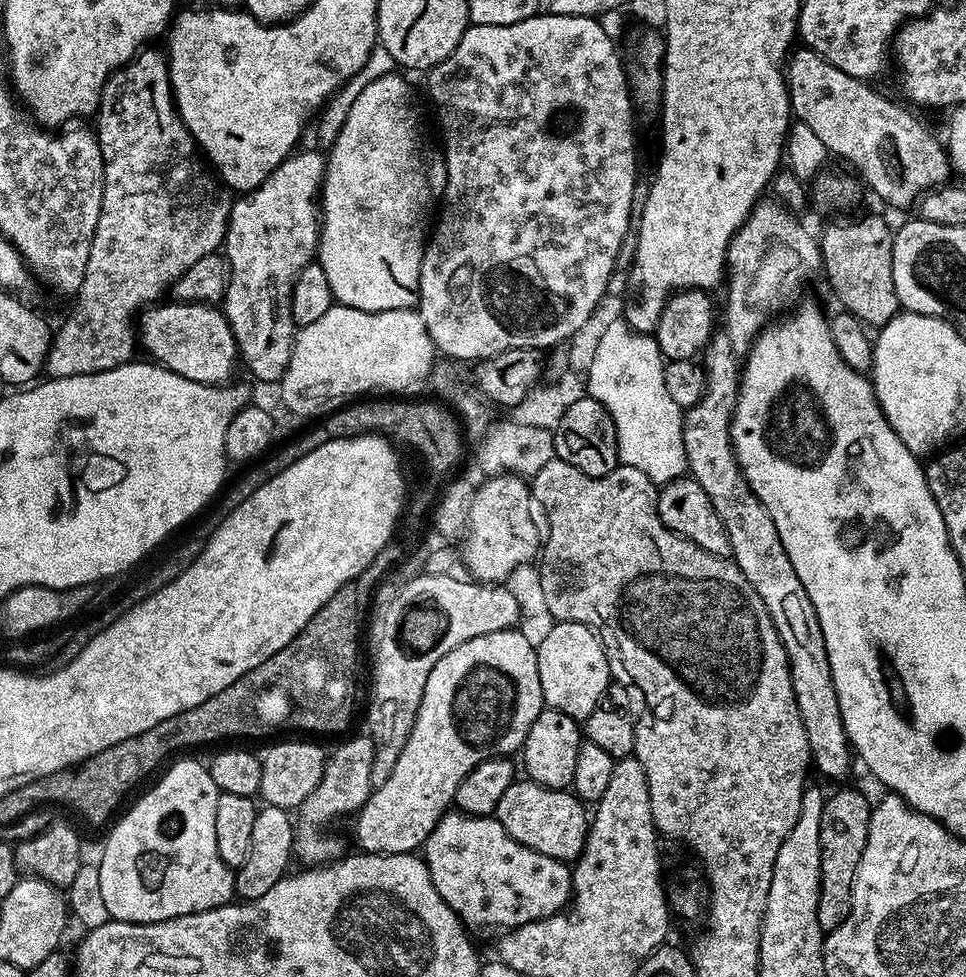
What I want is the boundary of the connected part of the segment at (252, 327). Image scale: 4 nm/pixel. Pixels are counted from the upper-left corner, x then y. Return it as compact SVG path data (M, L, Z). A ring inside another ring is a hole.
M311 150L312 152L300 152L283 160L276 169L270 174L270 178L266 178L266 182L262 182L252 192L243 193L233 203L232 213L228 216L228 233L224 235L224 242L222 245L222 255L228 262L228 289L222 301L222 311L224 317L230 322L232 333L236 339L236 347L238 349L239 357L248 366L249 370L253 372L260 380L265 380L266 383L272 384L283 381L284 372L290 366L290 358L292 357L292 347L296 341L296 333L298 331L297 325L292 322L292 291L294 290L294 282L298 278L298 274L308 264L313 263L314 257L318 252L318 245L320 243L320 230L322 227L322 208L316 205L316 199L321 199L322 189L326 184L326 156L323 151Z

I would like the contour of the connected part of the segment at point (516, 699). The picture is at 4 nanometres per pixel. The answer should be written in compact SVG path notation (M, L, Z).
M507 628L494 634L482 634L450 650L450 654L430 670L430 678L426 678L416 721L398 762L394 762L390 778L386 778L384 785L375 789L355 813L352 836L360 847L357 849L364 854L373 852L379 856L415 853L449 811L462 778L466 778L474 766L493 760L495 756L508 758L513 755L511 752L519 753L530 726L534 726L534 718L538 718L545 707L542 682L538 678L536 644L528 641L520 630Z

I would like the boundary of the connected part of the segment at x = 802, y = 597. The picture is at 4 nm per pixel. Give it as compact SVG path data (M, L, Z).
M724 330L717 331L712 339L708 342L708 347L702 353L702 365L704 370L704 394L692 408L684 412L684 433L682 434L682 442L686 446L686 462L688 463L688 472L692 479L698 482L698 486L702 486L702 490L706 490L710 502L714 506L714 510L718 510L718 518L722 518L722 526L726 526L726 534L730 538L730 553L731 559L742 570L742 574L746 574L746 578L750 582L750 586L754 586L754 590L762 598L762 602L766 606L766 610L770 614L770 618L774 622L774 626L778 630L778 638L782 642L782 646L788 655L788 665L790 666L790 678L794 686L794 696L798 702L798 712L802 714L802 724L806 726L806 738L810 742L810 750L812 751L812 762L815 771L820 771L822 775L829 776L832 780L840 780L848 772L848 767L851 766L852 760L854 764L854 753L848 742L848 735L844 729L842 722L842 714L838 710L838 694L834 690L834 678L830 674L830 658L826 654L826 642L822 638L822 626L818 622L818 614L814 610L814 602L810 602L810 594L806 594L806 586L802 586L802 582L798 578L798 574L794 570L794 566L790 566L790 558L786 554L786 550L780 541L778 530L774 526L774 518L770 518L770 514L766 510L766 506L762 506L760 499L754 494L754 490L746 482L746 478L740 469L740 463L736 461L736 451L732 445L732 415L736 409L736 397L740 395L740 377L742 375L742 364L736 356L734 350L730 346L730 338Z

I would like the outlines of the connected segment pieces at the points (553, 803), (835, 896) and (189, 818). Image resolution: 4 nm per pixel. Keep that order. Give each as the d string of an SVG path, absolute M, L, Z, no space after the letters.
M527 778L516 783L502 794L496 807L494 818L522 846L538 854L546 854L555 860L575 862L584 852L588 840L589 813L584 813L585 801L563 788L544 788Z
M844 788L841 792L829 795L822 810L822 830L820 831L820 897L818 898L818 922L825 933L842 927L852 908L852 883L858 870L858 862L862 858L862 850L866 850L866 838L870 830L870 818L873 805L856 788Z
M180 760L116 825L98 858L103 899L111 919L153 924L186 914L220 908L233 899L236 877L218 854L214 814L218 814L220 787L207 767L196 760Z

